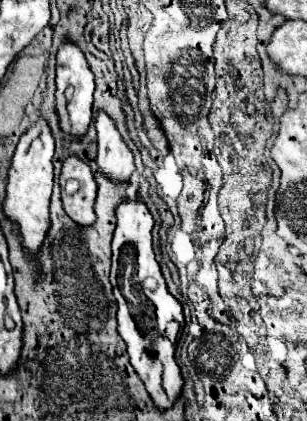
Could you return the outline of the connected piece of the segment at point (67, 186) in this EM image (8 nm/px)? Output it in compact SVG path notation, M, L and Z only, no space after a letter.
M74 154L68 156L62 162L60 186L62 186L64 210L68 212L68 216L80 226L90 226L92 220L96 220L94 200L98 190L90 166Z

